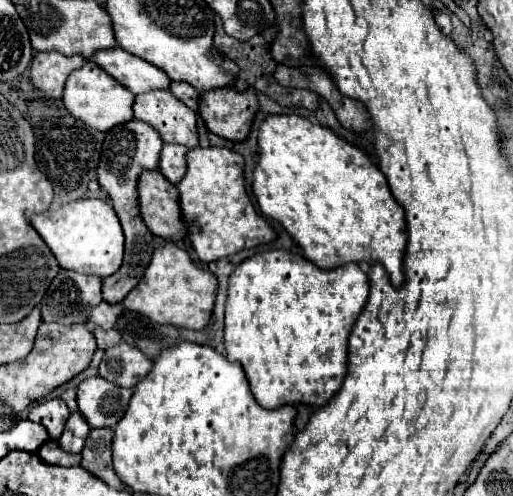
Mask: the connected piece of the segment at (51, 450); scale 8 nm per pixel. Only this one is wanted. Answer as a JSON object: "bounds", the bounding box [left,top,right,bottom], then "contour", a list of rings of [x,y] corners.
{"bounds":[37,444,81,466],"contour":[[[43,444],[41,450],[37,452],[37,456],[45,464],[53,464],[53,466],[79,466],[79,462],[81,462],[79,454],[61,452],[61,448],[57,448],[57,444]]]}

